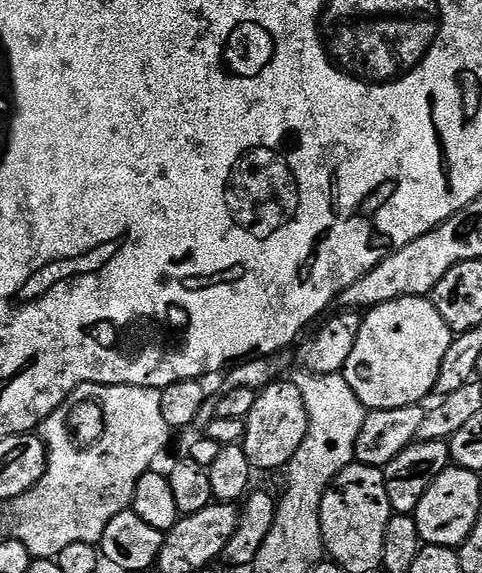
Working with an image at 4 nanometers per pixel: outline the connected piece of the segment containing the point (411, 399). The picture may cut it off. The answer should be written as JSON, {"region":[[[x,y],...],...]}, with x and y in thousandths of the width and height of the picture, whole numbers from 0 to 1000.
{"region":[[[842,518],[801,525],[770,538],[749,555],[747,572],[739,576],[739,593],[714,632],[710,668],[724,689],[763,717],[834,714],[869,705],[888,682],[905,670],[905,647],[911,644],[929,599],[921,592],[913,551],[896,541],[890,524],[880,518]]]}

